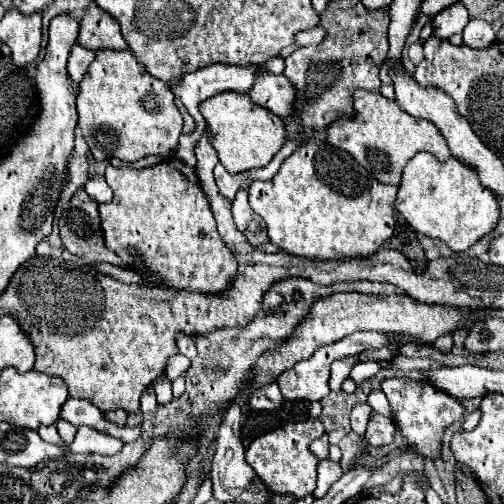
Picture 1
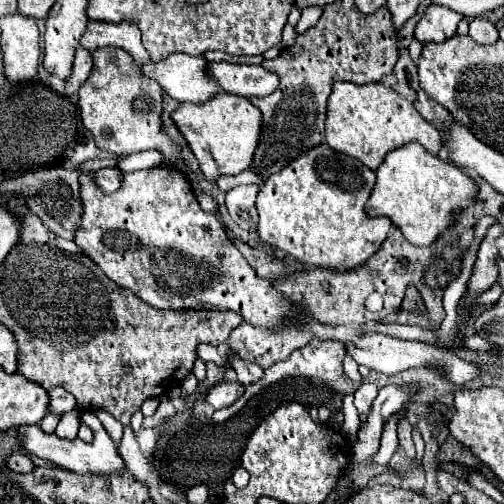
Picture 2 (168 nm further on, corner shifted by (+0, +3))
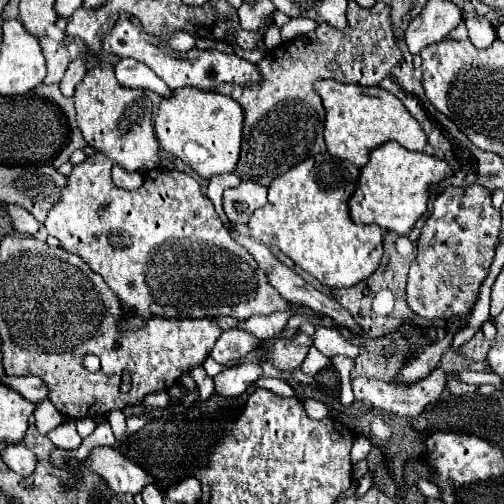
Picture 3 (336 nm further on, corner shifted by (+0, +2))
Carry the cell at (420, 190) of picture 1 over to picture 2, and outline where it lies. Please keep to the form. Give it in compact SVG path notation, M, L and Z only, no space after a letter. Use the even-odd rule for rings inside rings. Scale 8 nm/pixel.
M406 143L390 151L376 169L376 185L366 201L364 211L370 217L388 217L402 235L414 245L432 245L454 219L456 209L464 209L476 201L476 183L452 163L440 161L418 143Z

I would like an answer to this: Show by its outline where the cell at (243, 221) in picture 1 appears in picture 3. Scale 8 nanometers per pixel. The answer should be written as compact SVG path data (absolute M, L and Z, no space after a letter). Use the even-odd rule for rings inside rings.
M242 182L238 188L230 188L230 190L224 192L224 212L226 212L228 220L230 220L232 224L238 224L238 226L248 224L250 216L252 216L258 208L262 208L264 204L266 204L266 188L260 186L260 184L256 184L256 182Z

